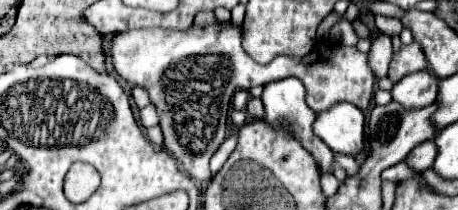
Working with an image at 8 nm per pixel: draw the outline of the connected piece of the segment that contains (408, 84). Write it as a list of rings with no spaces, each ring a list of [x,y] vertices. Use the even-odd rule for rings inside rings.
[[[413,72],[405,78],[401,78],[393,88],[391,96],[397,104],[401,104],[407,110],[425,108],[435,102],[437,98],[437,76],[427,72]]]

